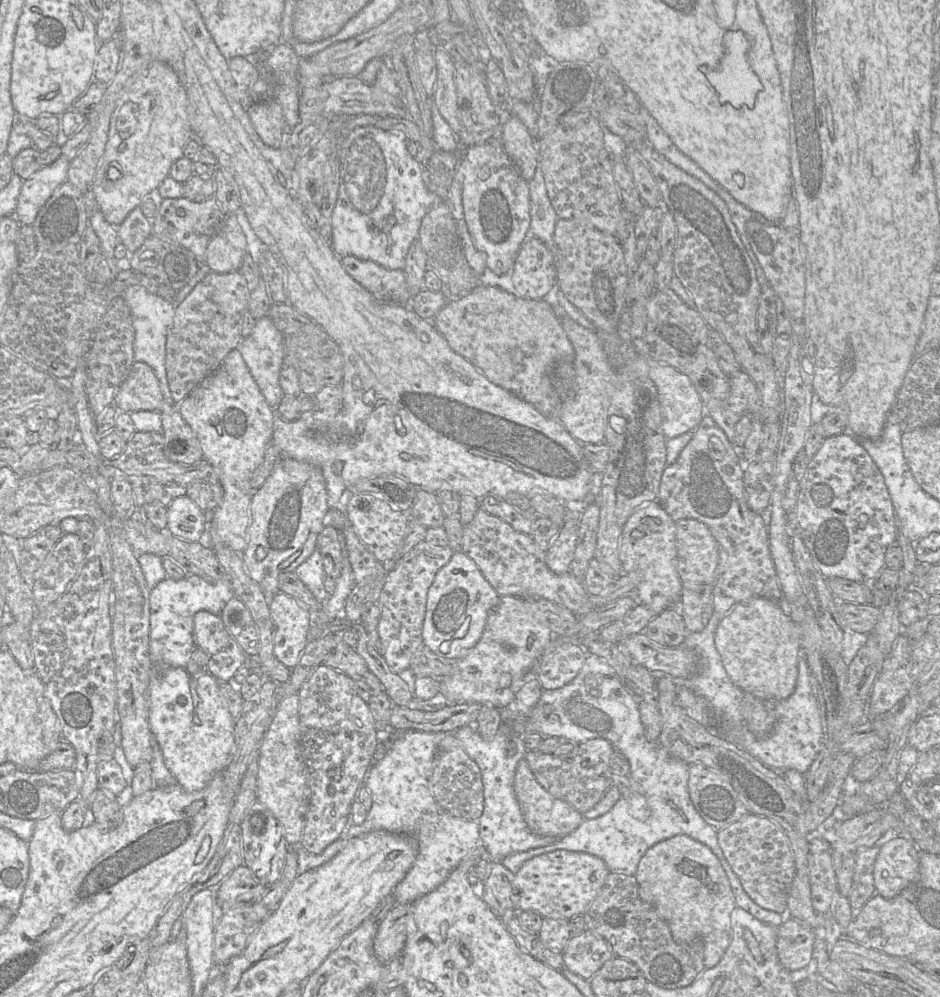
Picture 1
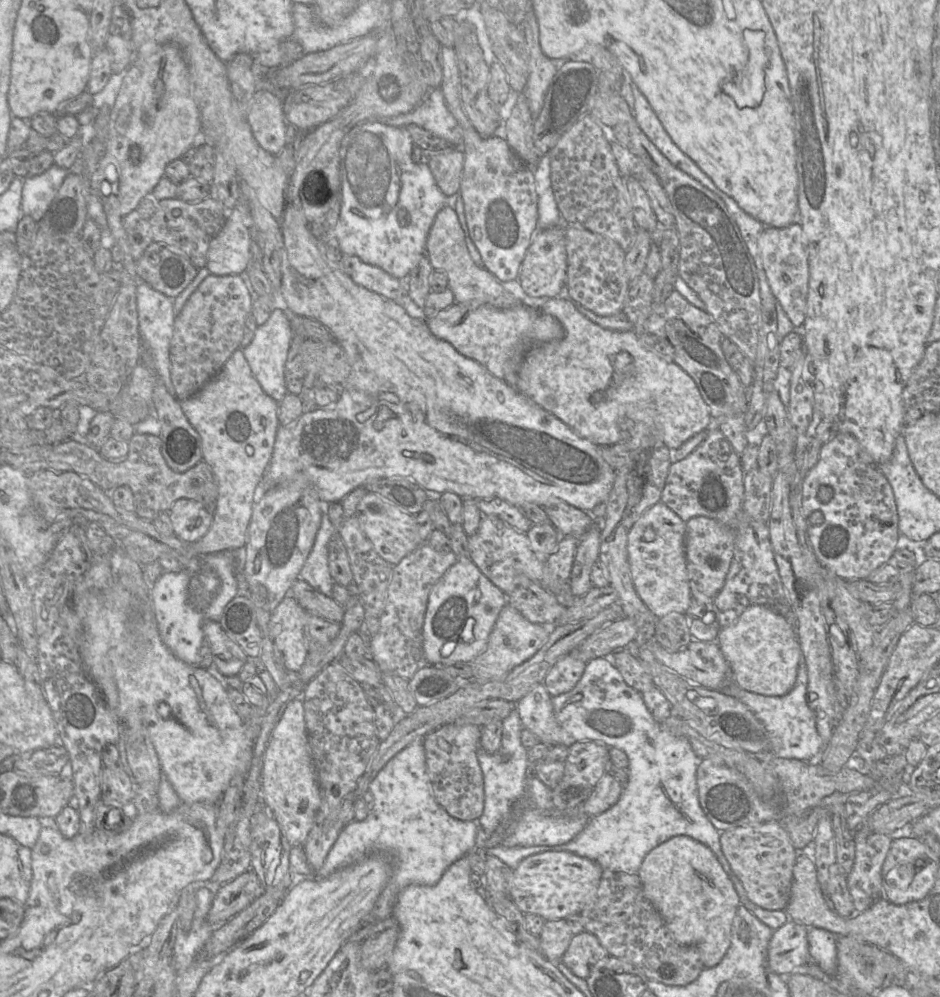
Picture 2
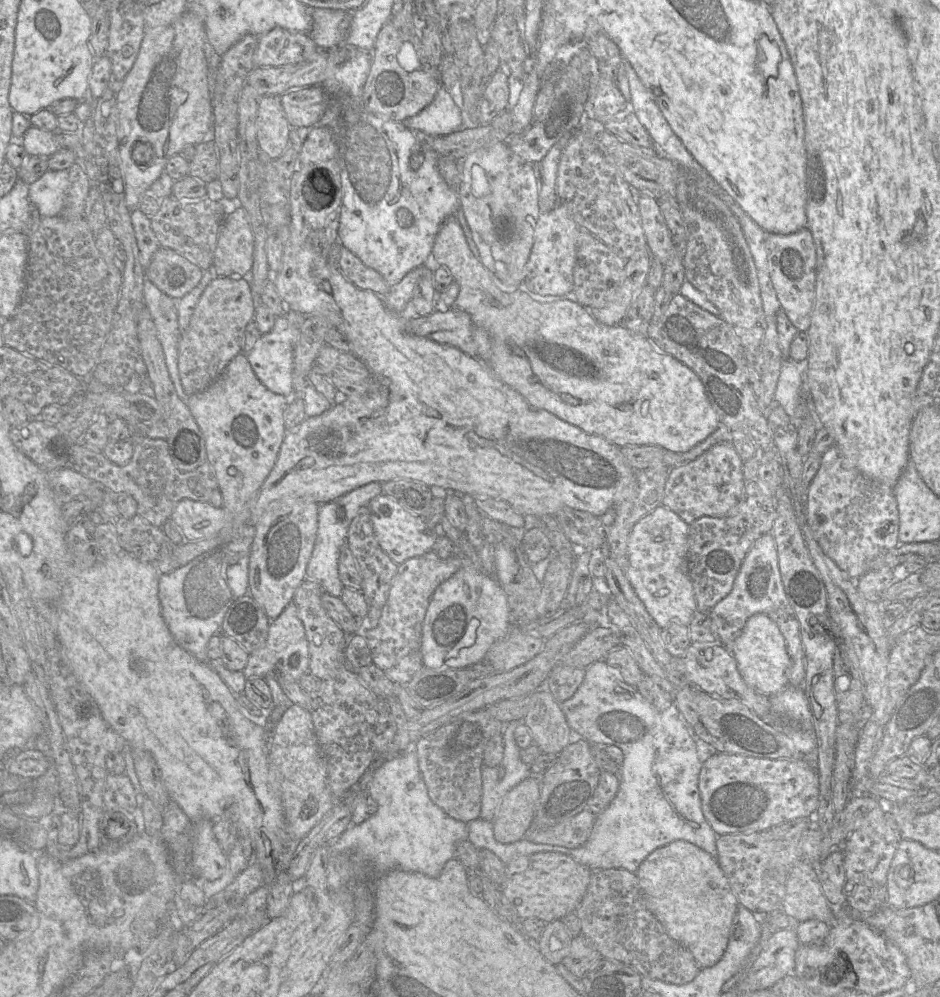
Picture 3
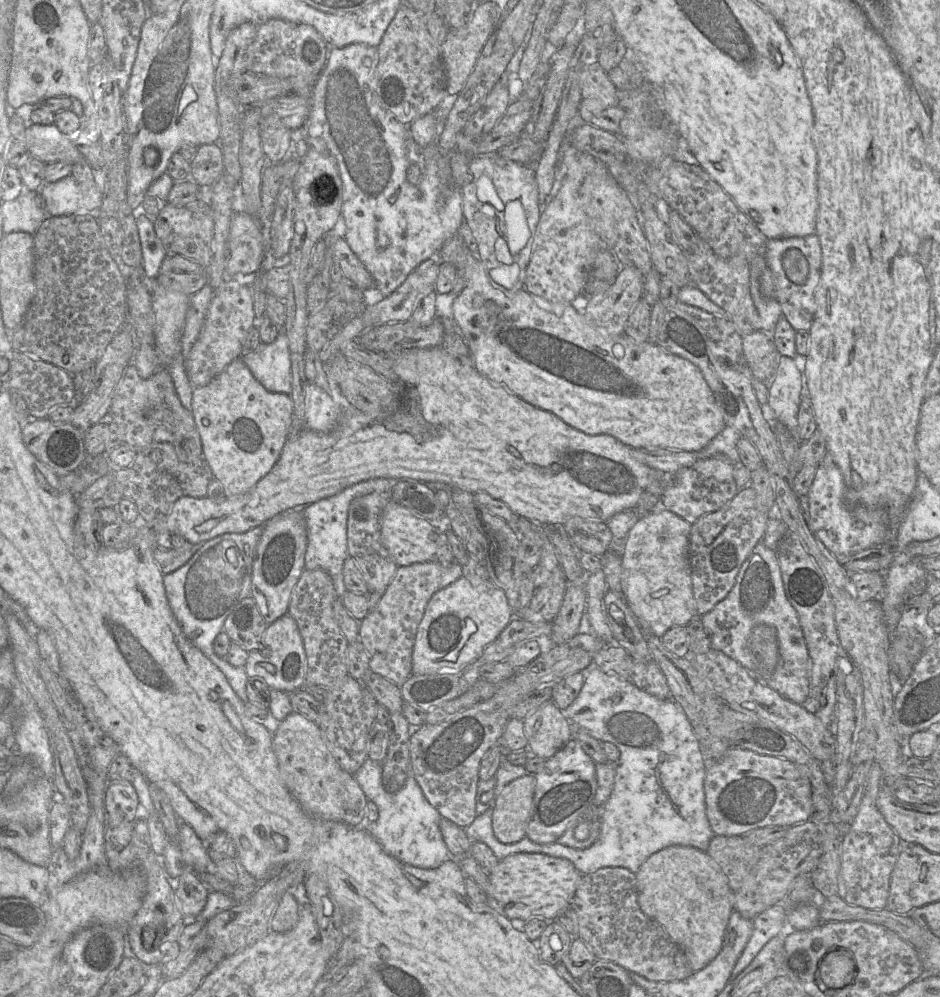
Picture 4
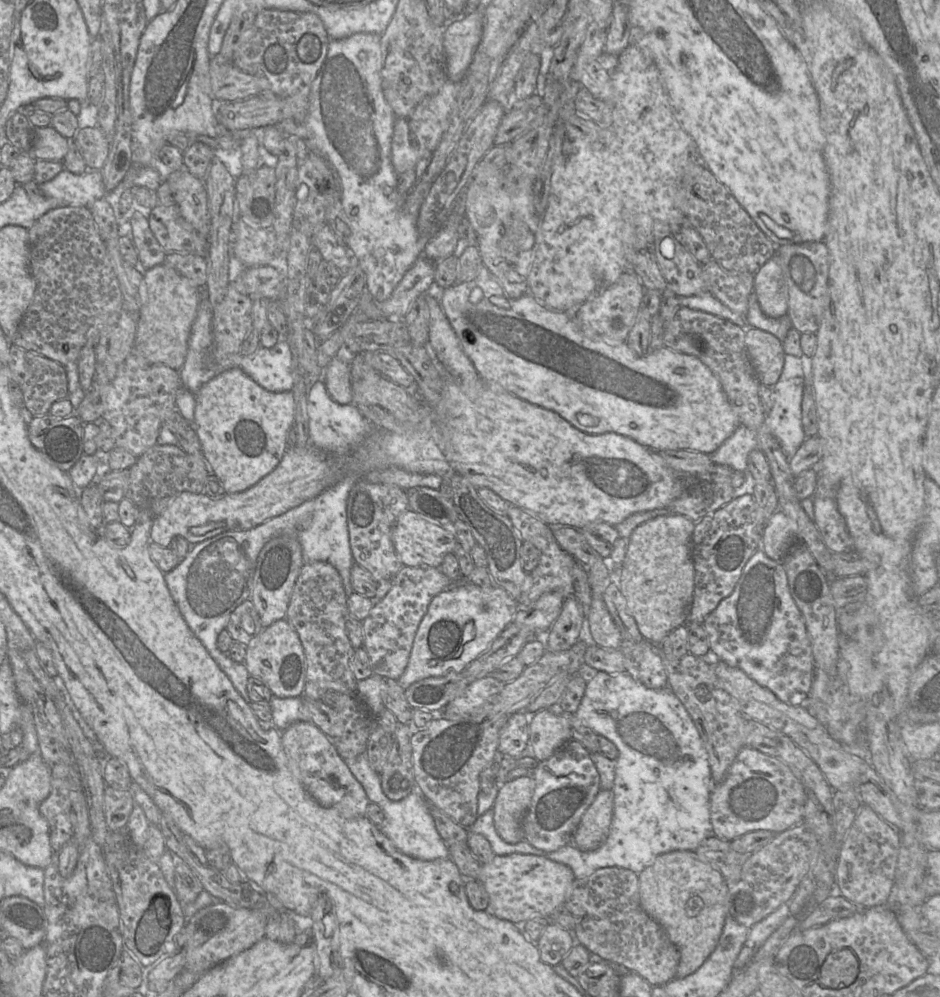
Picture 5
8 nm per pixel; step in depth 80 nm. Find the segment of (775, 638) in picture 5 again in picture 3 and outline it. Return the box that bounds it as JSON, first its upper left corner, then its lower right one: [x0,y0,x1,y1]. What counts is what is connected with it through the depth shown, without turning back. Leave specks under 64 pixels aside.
[710,533,806,688]

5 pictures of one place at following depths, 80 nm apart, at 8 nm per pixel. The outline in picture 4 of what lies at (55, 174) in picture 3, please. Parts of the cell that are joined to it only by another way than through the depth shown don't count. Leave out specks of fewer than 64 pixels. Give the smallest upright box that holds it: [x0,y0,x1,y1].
[39,174,101,215]

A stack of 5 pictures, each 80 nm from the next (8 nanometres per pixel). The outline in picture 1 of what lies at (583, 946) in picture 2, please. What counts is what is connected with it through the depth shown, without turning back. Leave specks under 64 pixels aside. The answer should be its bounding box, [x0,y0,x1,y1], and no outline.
[562,929,615,981]

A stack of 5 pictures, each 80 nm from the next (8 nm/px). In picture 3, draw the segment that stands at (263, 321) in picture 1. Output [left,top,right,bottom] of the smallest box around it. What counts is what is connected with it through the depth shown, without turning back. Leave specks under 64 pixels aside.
[246,312,297,399]

